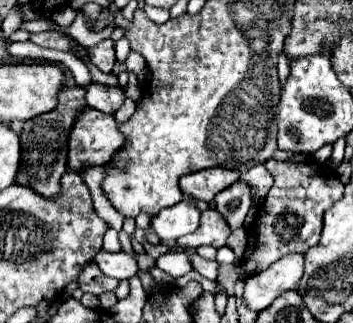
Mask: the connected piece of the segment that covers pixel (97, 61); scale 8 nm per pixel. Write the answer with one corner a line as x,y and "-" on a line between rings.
111,39
101,41
99,45
87,49
89,53
89,61
103,73
111,73
115,67
115,43

